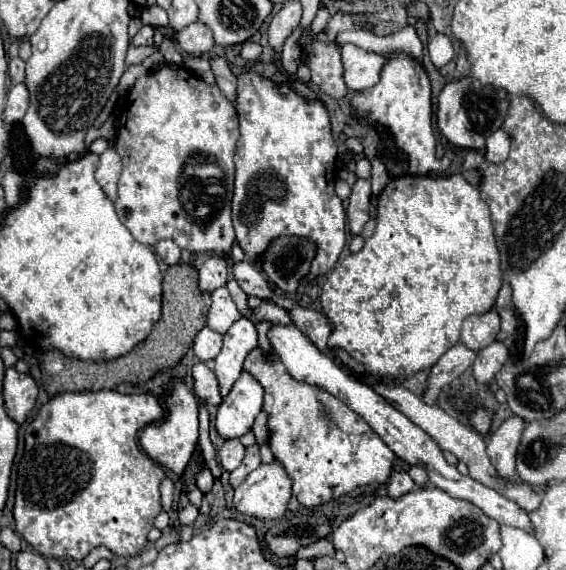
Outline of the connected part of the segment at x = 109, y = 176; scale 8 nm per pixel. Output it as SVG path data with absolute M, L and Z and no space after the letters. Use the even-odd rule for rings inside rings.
M107 148L99 158L101 160L99 160L95 178L97 178L99 186L103 188L103 192L109 196L109 200L115 200L117 198L117 180L121 176L121 158L113 148Z

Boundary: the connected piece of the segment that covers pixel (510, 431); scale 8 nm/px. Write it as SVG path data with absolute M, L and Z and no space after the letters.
M511 416L487 440L487 456L503 478L511 478L515 474L515 454L523 430L525 420Z

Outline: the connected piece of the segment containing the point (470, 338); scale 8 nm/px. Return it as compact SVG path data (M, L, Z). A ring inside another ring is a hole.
M495 308L485 312L485 314L473 314L473 316L465 318L465 322L463 322L461 342L467 348L481 350L481 348L489 346L497 338L499 324L501 324L501 318L499 318Z

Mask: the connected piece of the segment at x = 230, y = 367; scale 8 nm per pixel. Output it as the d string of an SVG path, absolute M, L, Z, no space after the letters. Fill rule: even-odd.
M239 318L223 336L223 348L215 358L215 374L223 396L227 396L227 392L239 378L243 370L241 364L253 348L257 348L255 324L247 318Z

